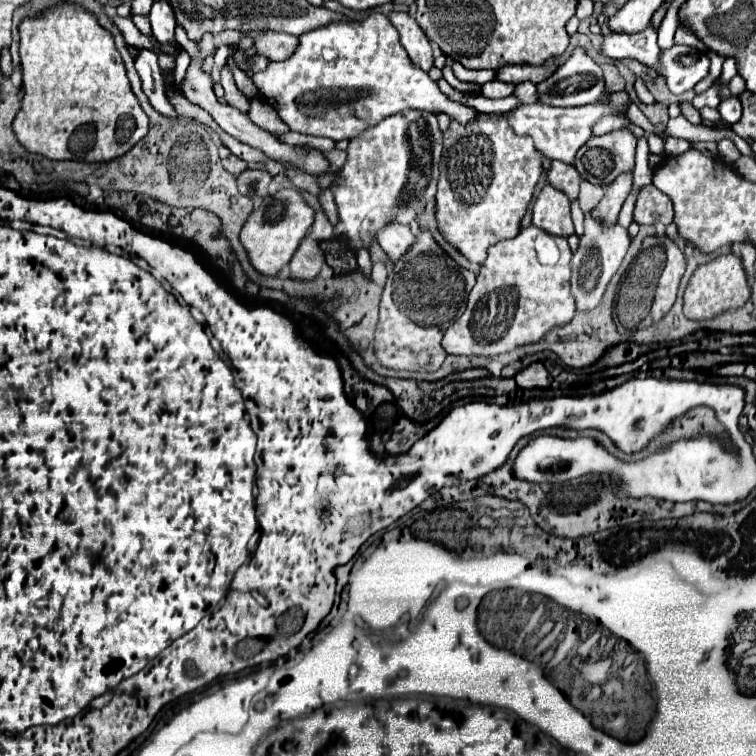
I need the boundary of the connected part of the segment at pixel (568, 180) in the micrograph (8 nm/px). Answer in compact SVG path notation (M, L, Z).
M550 160L550 168L548 168L548 182L552 182L552 186L562 188L568 198L578 197L578 186L580 186L580 174L572 164L564 164L558 160Z

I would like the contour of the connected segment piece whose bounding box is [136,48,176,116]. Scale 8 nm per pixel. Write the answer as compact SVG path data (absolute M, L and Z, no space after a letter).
M140 48L136 56L136 70L142 80L142 88L150 100L150 104L164 116L176 116L174 108L168 104L166 94L164 94L164 80L162 72L158 66L158 58L152 50Z

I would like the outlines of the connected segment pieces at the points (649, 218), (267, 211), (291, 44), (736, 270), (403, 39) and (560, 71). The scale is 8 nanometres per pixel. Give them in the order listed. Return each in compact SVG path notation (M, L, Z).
M652 183L644 186L638 194L638 202L634 208L634 220L638 224L670 224L674 220L672 200L660 192Z
M294 186L282 188L276 194L266 196L258 204L258 208L252 212L252 216L246 220L246 224L240 232L240 240L242 240L244 248L248 250L252 266L266 276L278 274L290 262L290 258L296 252L296 248L300 246L302 238L312 228L312 222L314 222L314 208L306 202L304 194L300 190L296 190Z
M258 32L254 38L254 48L268 56L270 60L286 60L296 50L298 38L286 32Z
M728 250L716 256L714 260L710 260L708 264L702 264L694 270L684 292L684 314L686 318L692 318L692 320L714 318L724 310L742 306L748 300L748 296L750 296L750 284L748 284L746 270L742 266L742 256Z
M390 12L388 18L400 32L400 44L408 52L410 60L428 72L432 68L434 56L432 56L430 40L424 36L422 28L414 22L414 18L408 12Z
M576 48L572 56L564 64L560 64L552 76L548 76L548 80L536 84L536 94L538 102L548 106L580 106L596 102L604 94L602 68L586 54L584 48Z

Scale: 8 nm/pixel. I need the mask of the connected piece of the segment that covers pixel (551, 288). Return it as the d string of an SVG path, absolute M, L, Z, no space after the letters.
M536 226L522 228L516 238L498 242L488 250L488 258L480 268L476 286L468 296L466 312L444 332L442 348L448 354L502 354L516 346L540 340L550 328L562 326L574 316L576 306L570 294L572 250L568 246L568 240L554 236L560 248L560 260L554 266L544 266L540 264L534 248L534 240L540 232L542 230Z

